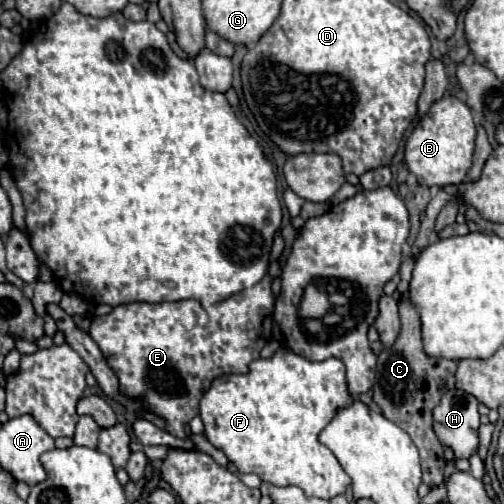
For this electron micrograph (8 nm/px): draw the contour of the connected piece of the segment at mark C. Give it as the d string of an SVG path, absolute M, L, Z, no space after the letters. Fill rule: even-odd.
M407 297L399 301L399 315L401 315L401 333L395 345L391 349L385 349L377 359L373 401L381 407L383 415L389 421L399 425L411 437L411 441L419 449L423 483L435 489L445 481L443 469L447 465L447 459L443 455L443 445L433 433L431 411L437 405L437 399L441 399L441 395L445 395L447 389L455 387L457 363L447 361L447 359L427 357L421 343L421 321L415 307L409 303Z

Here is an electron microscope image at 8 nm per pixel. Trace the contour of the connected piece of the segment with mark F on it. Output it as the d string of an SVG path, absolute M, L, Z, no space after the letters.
M279 349L271 359L257 359L249 363L249 371L241 375L221 375L213 379L211 387L201 399L201 421L205 425L205 437L211 445L221 449L229 463L239 473L255 473L261 481L271 485L295 485L305 491L309 497L333 499L335 495L345 493L351 479L339 465L337 457L319 443L319 433L333 419L335 411L355 401L347 393L345 383L345 365L339 359L327 361L309 361L291 351Z

